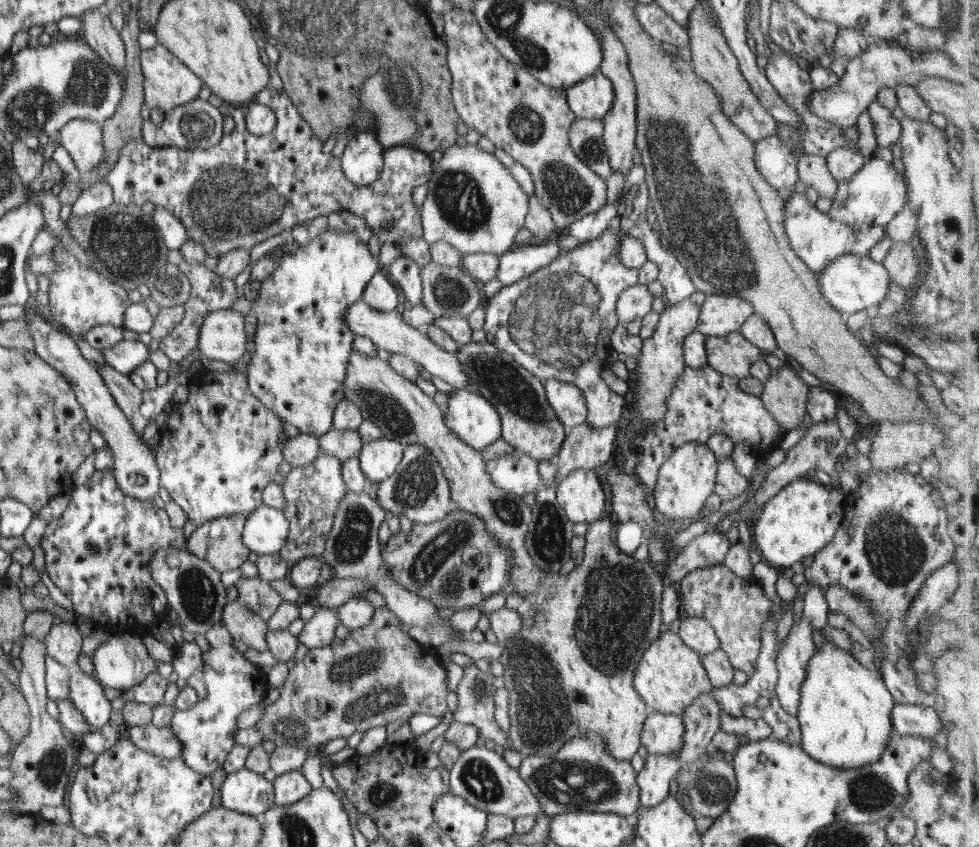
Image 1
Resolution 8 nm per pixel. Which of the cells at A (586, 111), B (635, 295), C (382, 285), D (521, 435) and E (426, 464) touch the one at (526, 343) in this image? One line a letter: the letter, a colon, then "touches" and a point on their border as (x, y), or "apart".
A: apart
B: touches (617, 300)
C: apart
D: touches (514, 360)
E: apart

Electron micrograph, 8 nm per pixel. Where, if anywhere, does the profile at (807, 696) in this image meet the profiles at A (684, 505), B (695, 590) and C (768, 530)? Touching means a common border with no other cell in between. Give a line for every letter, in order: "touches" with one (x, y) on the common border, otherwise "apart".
A: apart
B: apart
C: apart

